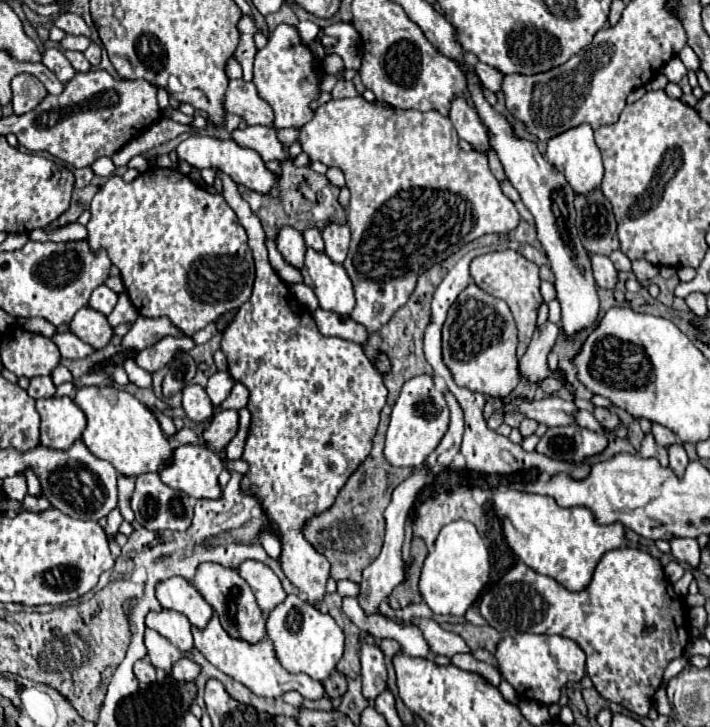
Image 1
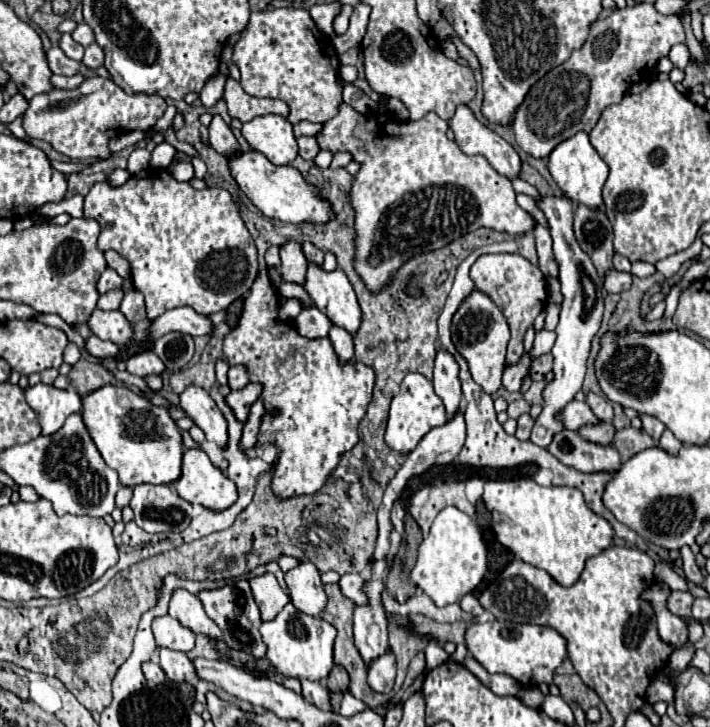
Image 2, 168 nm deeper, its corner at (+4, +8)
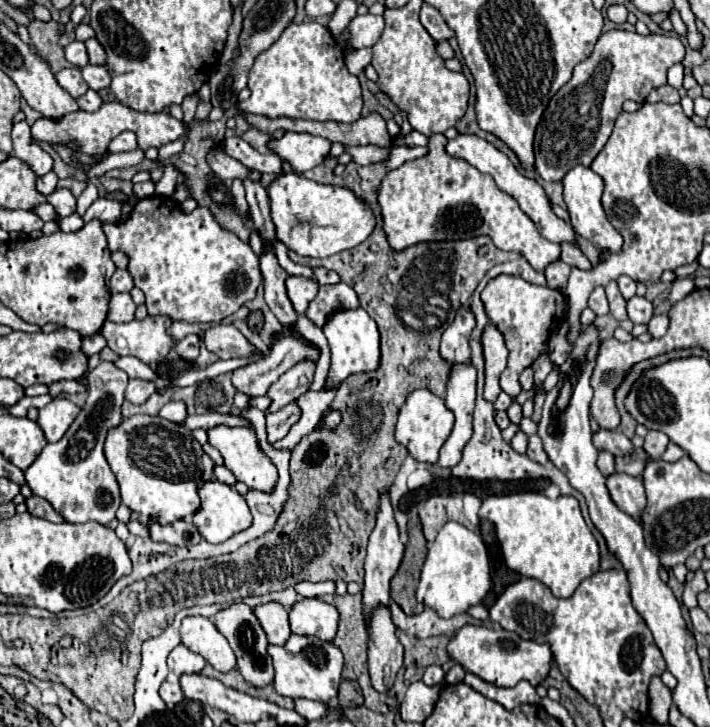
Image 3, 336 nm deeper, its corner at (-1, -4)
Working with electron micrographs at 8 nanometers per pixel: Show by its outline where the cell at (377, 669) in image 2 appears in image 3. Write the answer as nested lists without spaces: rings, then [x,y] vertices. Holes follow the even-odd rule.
[[[378,606],[368,620],[368,666],[378,692],[386,692],[402,668],[402,644],[388,606]]]

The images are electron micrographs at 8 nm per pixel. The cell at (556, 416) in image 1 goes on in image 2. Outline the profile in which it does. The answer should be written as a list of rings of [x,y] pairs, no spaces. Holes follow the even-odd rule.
[[[571,400],[565,408],[561,408],[557,412],[557,420],[569,430],[579,430],[583,424],[599,422],[595,418],[595,414],[591,412],[591,408],[585,402],[579,402],[579,400]]]

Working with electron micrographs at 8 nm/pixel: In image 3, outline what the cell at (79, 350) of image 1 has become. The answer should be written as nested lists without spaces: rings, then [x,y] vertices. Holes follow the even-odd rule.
[[[126,356],[126,358],[120,358],[118,362],[116,362],[116,366],[120,368],[120,370],[124,370],[130,378],[142,378],[142,380],[152,380],[152,382],[156,382],[160,376],[156,374],[156,370],[152,370],[148,364],[144,364],[142,360],[138,360],[138,358],[130,358],[130,356]]]

